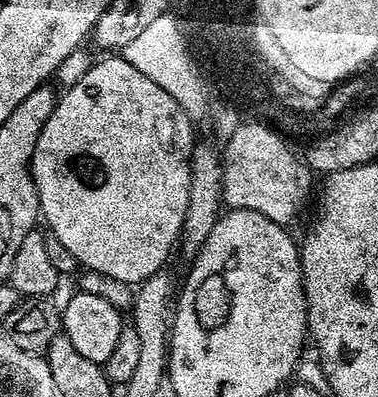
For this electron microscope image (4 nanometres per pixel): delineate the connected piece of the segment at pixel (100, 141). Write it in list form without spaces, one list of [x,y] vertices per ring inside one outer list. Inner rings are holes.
[[[106,55],[102,58],[95,60],[88,73],[75,86],[67,88],[55,100],[52,115],[48,115],[48,119],[40,131],[36,151],[30,160],[30,174],[34,177],[34,186],[38,192],[41,220],[44,225],[46,221],[52,236],[60,239],[60,243],[64,243],[64,247],[68,247],[68,251],[72,251],[79,266],[83,270],[91,269],[97,273],[112,275],[112,279],[120,279],[124,283],[137,286],[148,280],[154,273],[159,272],[165,266],[162,264],[169,259],[170,252],[173,249],[175,252],[176,246],[179,244],[184,215],[188,211],[190,153],[195,147],[196,138],[194,138],[194,129],[190,126],[193,125],[191,117],[183,111],[180,103],[176,103],[176,99],[172,99],[172,95],[168,95],[168,91],[164,91],[164,87],[152,83],[152,79],[148,79],[148,75],[136,71],[136,67],[132,67],[132,63],[125,61],[121,55]]]

